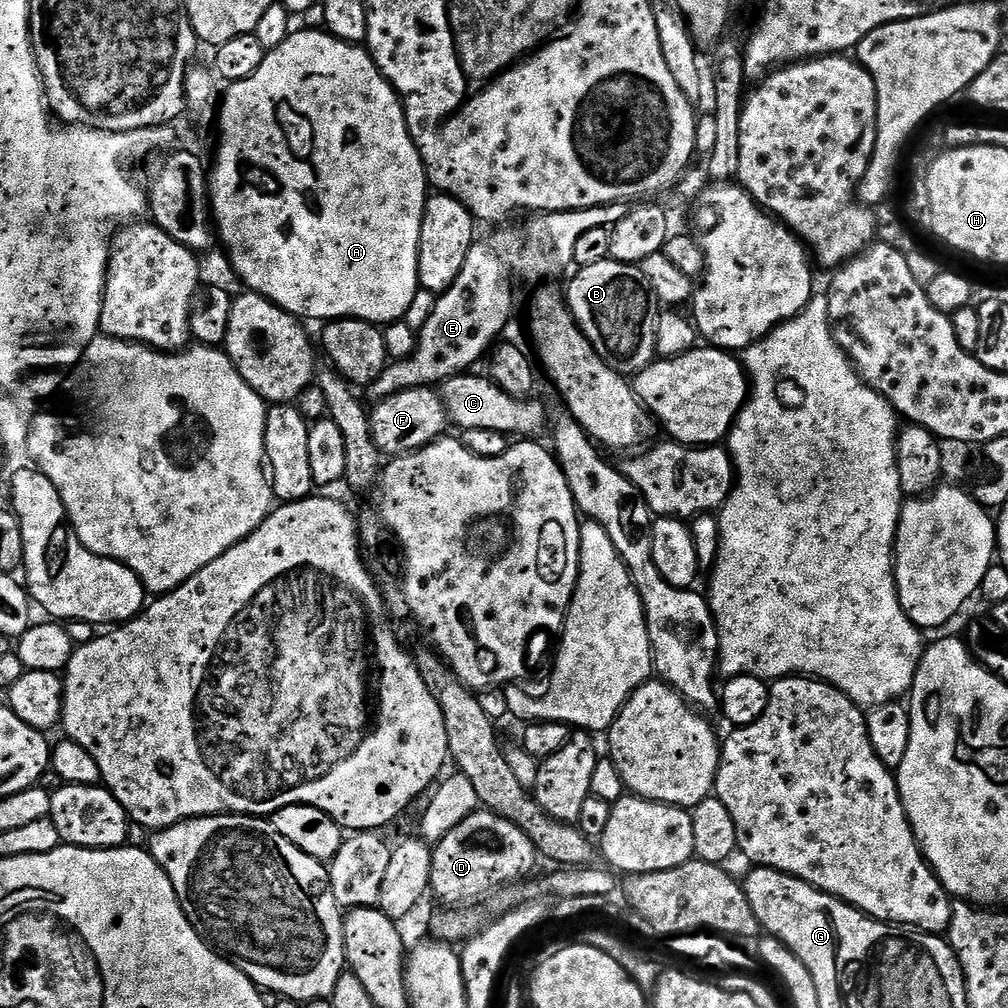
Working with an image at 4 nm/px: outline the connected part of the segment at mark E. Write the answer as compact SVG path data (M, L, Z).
M477 242L473 243L471 250L466 254L466 262L458 278L445 292L437 295L430 318L419 329L415 351L405 360L389 363L383 373L368 386L368 392L374 398L373 401L379 402L402 389L434 386L449 380L452 376L467 373L471 369L468 367L478 363L483 358L484 351L486 356L489 349L497 343L496 335L508 324L505 321L507 313L502 308L502 297L508 290L508 286L506 282L500 282L504 278L504 268L500 267L501 259L498 258L496 251L495 247L487 249L479 246Z

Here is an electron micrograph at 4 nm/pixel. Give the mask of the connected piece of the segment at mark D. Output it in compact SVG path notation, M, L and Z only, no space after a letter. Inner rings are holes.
M479 808L435 843L430 890L448 904L468 904L491 887L498 888L528 875L539 860L533 840L523 829L491 809Z

